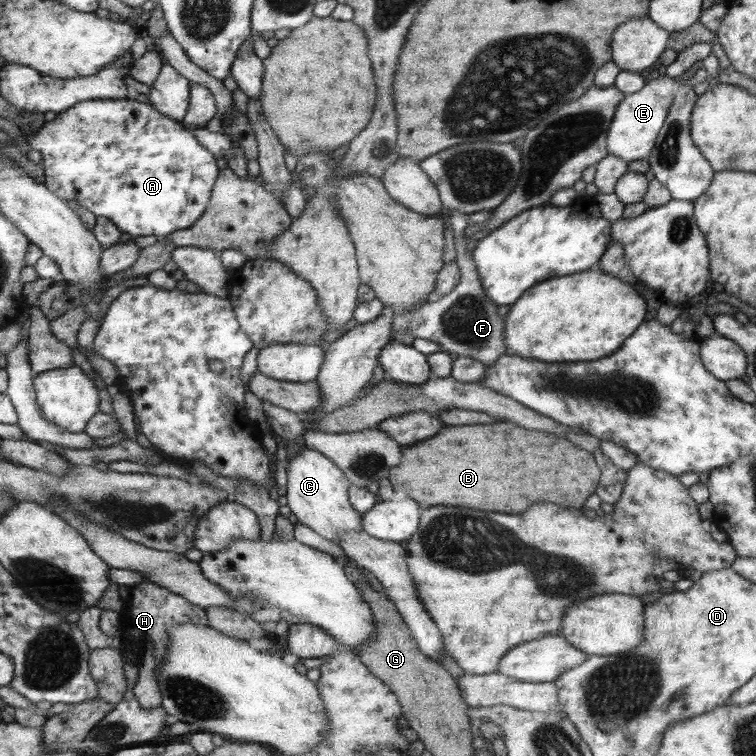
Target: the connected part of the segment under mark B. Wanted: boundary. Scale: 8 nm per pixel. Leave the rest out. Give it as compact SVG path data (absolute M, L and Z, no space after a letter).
M508 422L445 427L438 436L422 444L404 447L402 453L402 462L390 470L388 479L394 492L403 491L412 496L422 508L446 504L494 510L492 500L498 500L498 492L504 494L500 502L508 510L522 508L524 512L526 506L538 500L566 508L582 508L601 480L601 468L590 452L574 446L566 438L526 430Z

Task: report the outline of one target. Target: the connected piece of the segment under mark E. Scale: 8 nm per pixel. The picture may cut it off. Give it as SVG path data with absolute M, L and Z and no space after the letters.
M661 74L656 79L648 78L646 84L638 92L625 94L623 102L618 106L613 122L609 126L609 154L621 157L626 162L647 159L657 144L657 136L665 126L675 98L677 98L677 79Z

